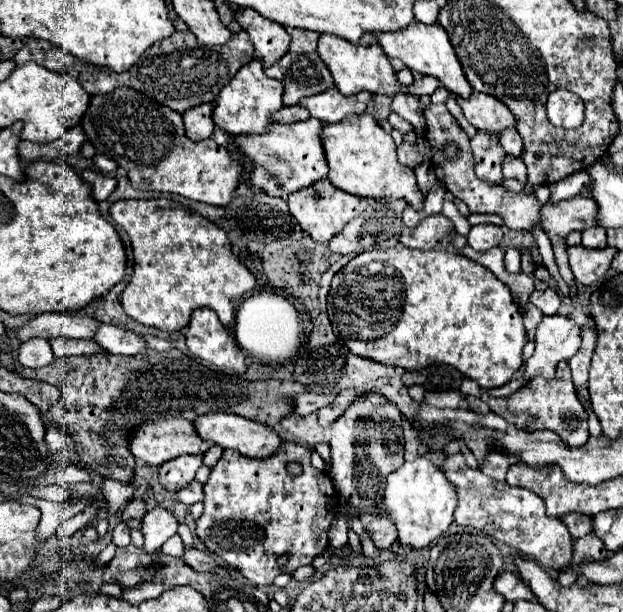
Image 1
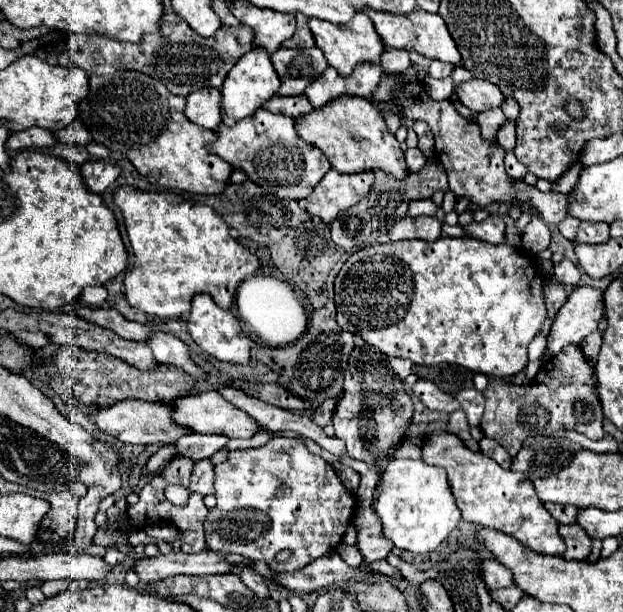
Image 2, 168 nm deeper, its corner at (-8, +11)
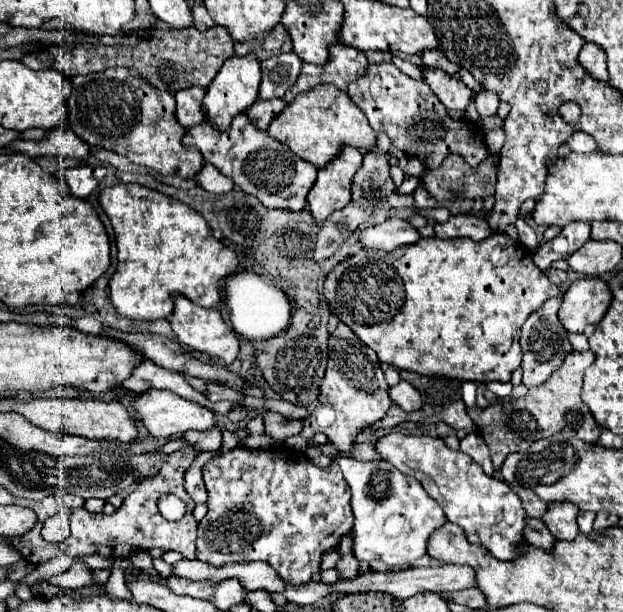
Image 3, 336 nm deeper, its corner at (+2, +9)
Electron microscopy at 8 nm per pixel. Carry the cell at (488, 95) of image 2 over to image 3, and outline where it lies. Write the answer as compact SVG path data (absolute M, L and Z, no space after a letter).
M422 67L422 73L424 73L424 81L430 85L430 89L438 95L438 99L442 99L442 103L448 109L464 111L464 107L472 99L472 93L474 93L472 89L468 89L462 81L458 81L456 77L448 75L442 69Z

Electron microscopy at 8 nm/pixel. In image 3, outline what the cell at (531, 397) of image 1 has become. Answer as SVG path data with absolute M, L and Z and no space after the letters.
M590 349L572 351L570 355L566 355L562 367L556 373L552 373L546 383L528 389L528 393L522 399L510 399L510 401L504 399L500 415L496 415L494 405L488 405L486 409L480 409L478 405L474 405L468 409L470 419L476 423L478 433L484 437L490 449L494 469L500 469L500 465L510 453L528 451L532 441L550 437L554 433L564 433L566 437L578 437L586 443L596 443L602 427L598 427L598 423L590 415L590 409L580 399L582 377L586 367L592 363L594 363L594 353Z

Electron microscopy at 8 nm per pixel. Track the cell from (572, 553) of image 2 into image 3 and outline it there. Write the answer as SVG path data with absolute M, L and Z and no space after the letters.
M532 517L526 519L524 541L528 541L534 547L540 547L540 549L550 549L554 545L554 537L548 531L548 527L540 519L532 519Z

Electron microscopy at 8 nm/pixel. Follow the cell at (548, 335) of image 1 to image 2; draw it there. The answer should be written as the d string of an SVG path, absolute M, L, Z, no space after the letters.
M576 287L566 299L566 305L554 317L546 355L554 357L564 345L580 345L580 341L598 329L598 319L602 317L602 291L594 287Z

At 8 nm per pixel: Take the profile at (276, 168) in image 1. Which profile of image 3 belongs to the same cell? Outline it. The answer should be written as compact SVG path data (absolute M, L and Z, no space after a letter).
M242 113L232 119L228 131L218 131L208 121L198 127L186 129L186 145L194 145L202 151L204 161L212 163L218 171L230 177L244 193L254 195L264 207L270 209L304 209L306 195L316 181L316 167L302 161L286 145L272 139L266 131L256 129Z

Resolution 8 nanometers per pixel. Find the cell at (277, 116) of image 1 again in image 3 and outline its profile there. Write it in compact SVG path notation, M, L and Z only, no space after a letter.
M258 99L254 103L254 107L248 107L246 109L246 115L248 119L260 129L260 131L266 131L270 121L286 107L286 101L284 99L270 99L270 101L262 101Z

